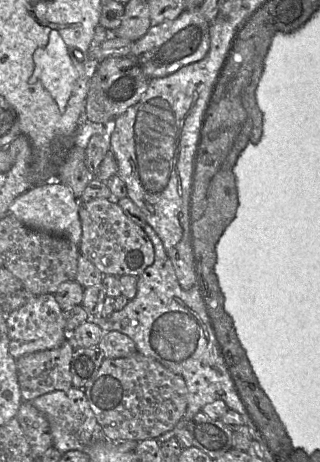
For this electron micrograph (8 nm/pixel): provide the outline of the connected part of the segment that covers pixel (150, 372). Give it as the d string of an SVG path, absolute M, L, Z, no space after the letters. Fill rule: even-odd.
M139 352L125 358L105 358L95 377L83 390L104 436L110 441L156 439L172 430L187 408L187 386L184 379Z

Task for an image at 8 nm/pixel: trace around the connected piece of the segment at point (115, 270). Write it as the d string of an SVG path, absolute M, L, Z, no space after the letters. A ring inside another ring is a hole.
M114 198L80 202L79 217L82 236L80 254L85 256L103 275L138 277L154 262L153 245L141 227L131 221Z

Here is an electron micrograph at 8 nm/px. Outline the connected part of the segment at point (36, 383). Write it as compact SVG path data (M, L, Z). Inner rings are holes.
M70 337L50 350L24 355L17 359L17 377L23 401L29 401L72 386L70 371L75 346Z

